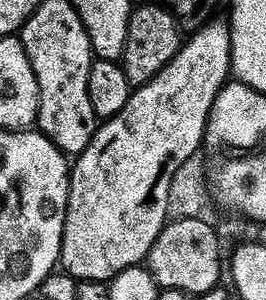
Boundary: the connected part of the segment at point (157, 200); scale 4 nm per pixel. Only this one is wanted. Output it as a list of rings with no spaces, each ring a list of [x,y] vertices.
[[[212,19],[206,22],[202,29],[190,34],[189,40],[180,49],[178,55],[150,83],[138,86],[132,92],[129,103],[125,103],[125,111],[121,111],[116,117],[104,120],[96,128],[95,138],[91,140],[85,152],[78,154],[76,161],[79,162],[76,165],[74,162],[71,169],[71,194],[69,195],[69,203],[67,204],[67,222],[65,223],[65,231],[63,232],[63,247],[61,250],[61,265],[70,277],[75,278],[80,283],[85,281],[111,283],[116,277],[125,272],[126,269],[142,266],[150,258],[151,249],[169,224],[169,214],[171,213],[169,187],[173,187],[173,175],[177,175],[177,171],[181,171],[181,167],[185,163],[189,163],[189,159],[196,156],[204,148],[215,100],[219,98],[219,93],[223,89],[223,86],[228,84],[232,73],[231,26],[226,20],[218,21],[218,19]]]

